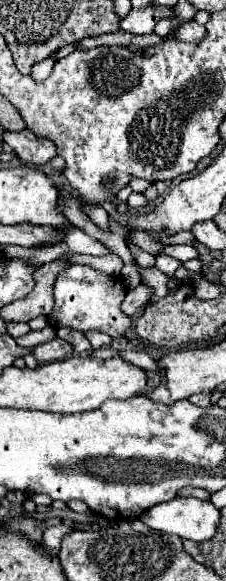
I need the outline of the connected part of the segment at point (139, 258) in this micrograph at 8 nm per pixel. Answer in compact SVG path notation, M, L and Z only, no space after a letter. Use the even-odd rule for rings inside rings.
M132 233L127 234L125 242L133 258L140 264L140 266L154 266L154 260L156 260L156 258L154 258L152 254L144 252L144 250L138 248L138 246L132 242Z

